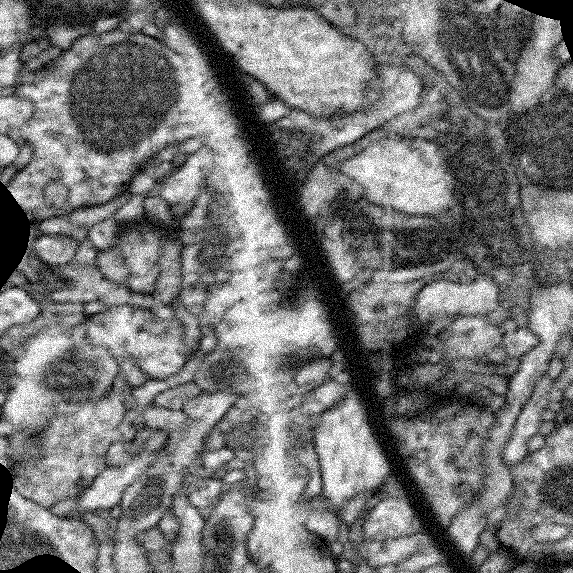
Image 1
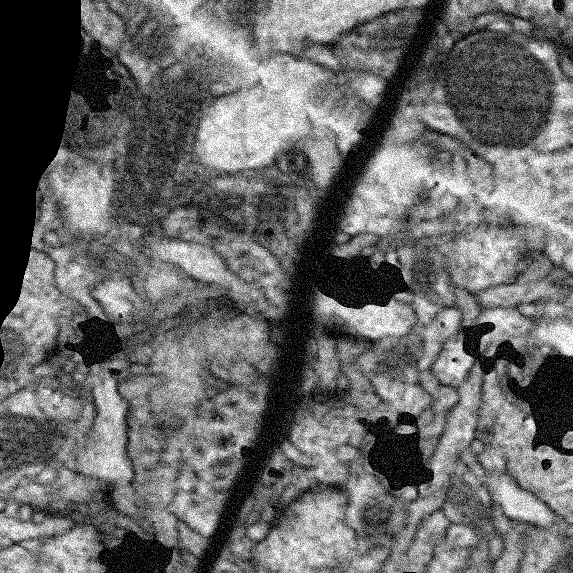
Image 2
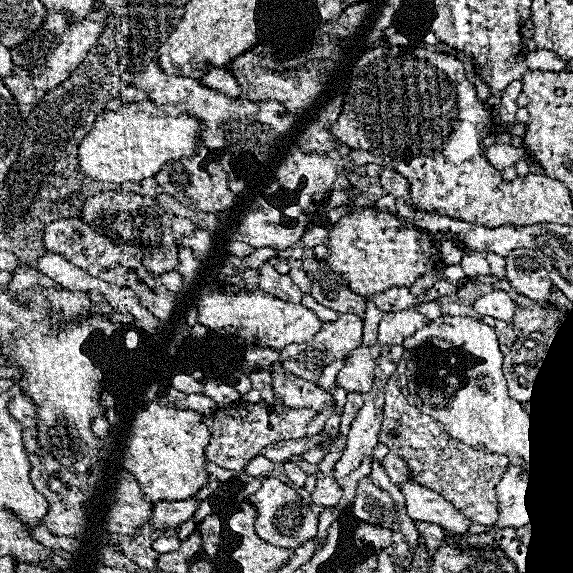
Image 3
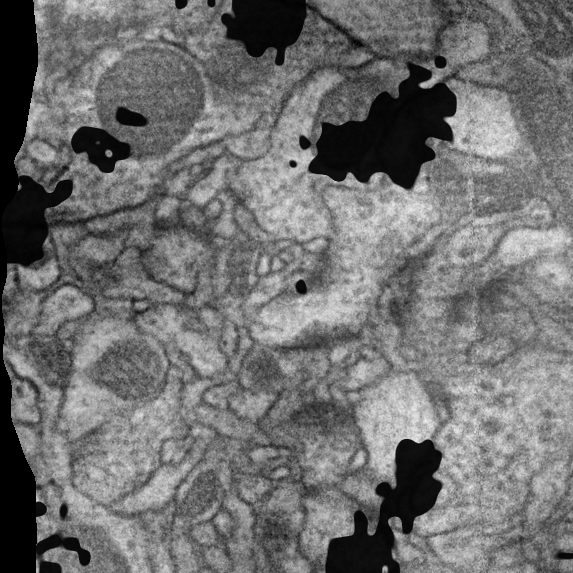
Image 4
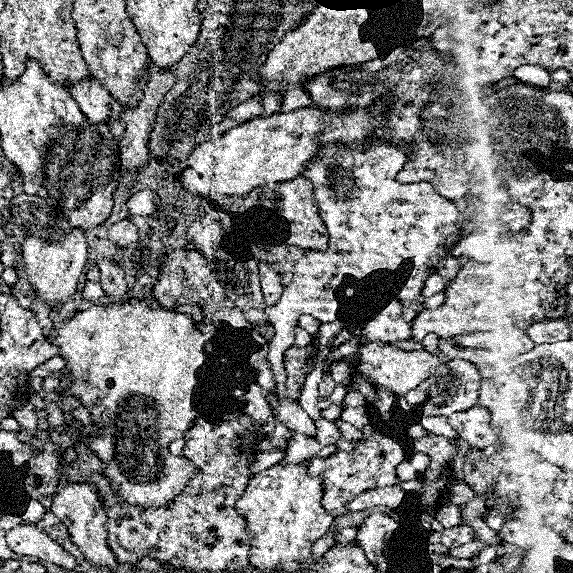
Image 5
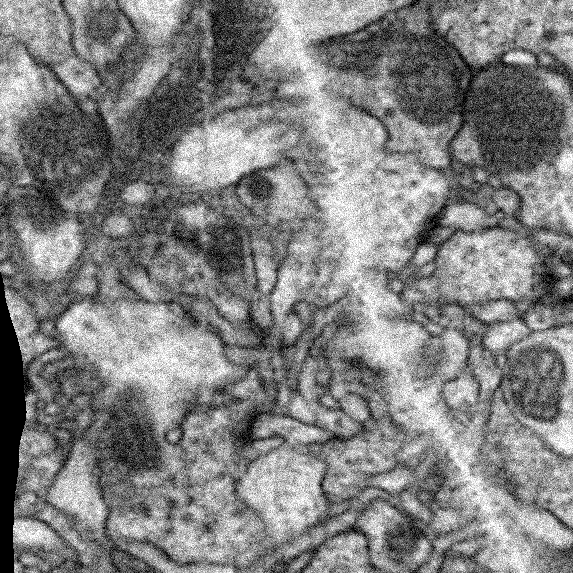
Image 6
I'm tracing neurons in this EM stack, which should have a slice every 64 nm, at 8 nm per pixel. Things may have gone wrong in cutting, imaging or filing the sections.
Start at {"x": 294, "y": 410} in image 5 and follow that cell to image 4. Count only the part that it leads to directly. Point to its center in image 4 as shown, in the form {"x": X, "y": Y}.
{"x": 358, "y": 376}

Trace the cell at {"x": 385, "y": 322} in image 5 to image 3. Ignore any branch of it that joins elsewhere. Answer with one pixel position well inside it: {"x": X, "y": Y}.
{"x": 279, "y": 285}

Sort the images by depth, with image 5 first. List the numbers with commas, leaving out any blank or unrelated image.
5, 6, 3, 2, 4, 1

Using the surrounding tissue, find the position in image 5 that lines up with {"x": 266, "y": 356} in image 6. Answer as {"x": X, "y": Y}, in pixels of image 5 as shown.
{"x": 269, "y": 368}

